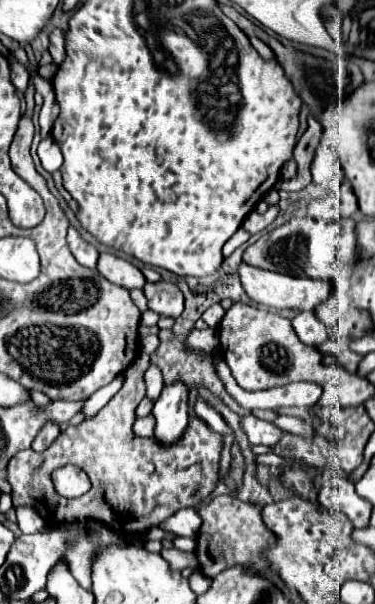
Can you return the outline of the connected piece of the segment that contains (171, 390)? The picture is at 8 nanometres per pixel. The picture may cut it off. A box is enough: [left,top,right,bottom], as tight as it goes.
[152,384,188,446]

